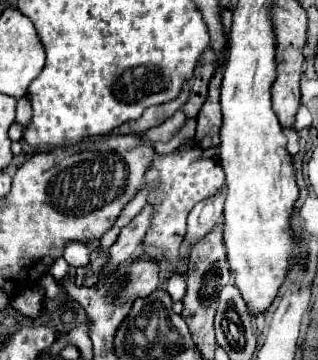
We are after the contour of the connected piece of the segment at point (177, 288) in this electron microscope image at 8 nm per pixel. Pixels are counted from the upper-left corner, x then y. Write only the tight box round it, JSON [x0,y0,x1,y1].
[167,272,187,302]

